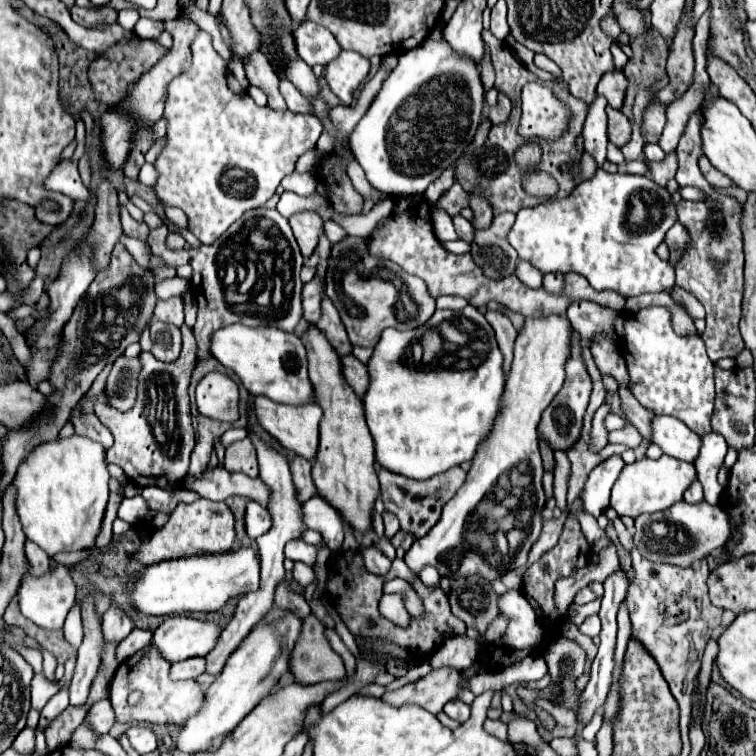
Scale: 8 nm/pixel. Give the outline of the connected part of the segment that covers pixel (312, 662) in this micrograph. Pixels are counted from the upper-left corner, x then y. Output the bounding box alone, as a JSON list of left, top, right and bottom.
[290,614,346,684]

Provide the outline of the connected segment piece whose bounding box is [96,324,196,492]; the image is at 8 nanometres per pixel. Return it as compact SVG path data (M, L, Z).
M186 324L182 330L182 352L174 362L154 360L150 352L142 352L142 372L138 378L138 400L132 410L120 412L106 402L96 404L96 416L112 432L114 446L106 452L106 460L118 464L128 480L140 488L158 486L166 492L182 488L182 480L188 474L190 454L194 448L194 430L190 420L188 384L196 364L196 340L192 328Z

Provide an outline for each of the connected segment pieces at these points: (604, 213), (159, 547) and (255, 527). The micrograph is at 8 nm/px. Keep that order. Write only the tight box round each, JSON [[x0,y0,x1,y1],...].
[[508,168,676,298],[136,498,234,564],[244,502,272,540]]

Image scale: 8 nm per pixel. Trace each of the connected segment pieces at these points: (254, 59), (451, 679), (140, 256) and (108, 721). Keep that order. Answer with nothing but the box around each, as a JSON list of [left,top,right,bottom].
[[244,50,286,110],[380,668,462,714],[119,234,152,270],[90,699,114,734]]

